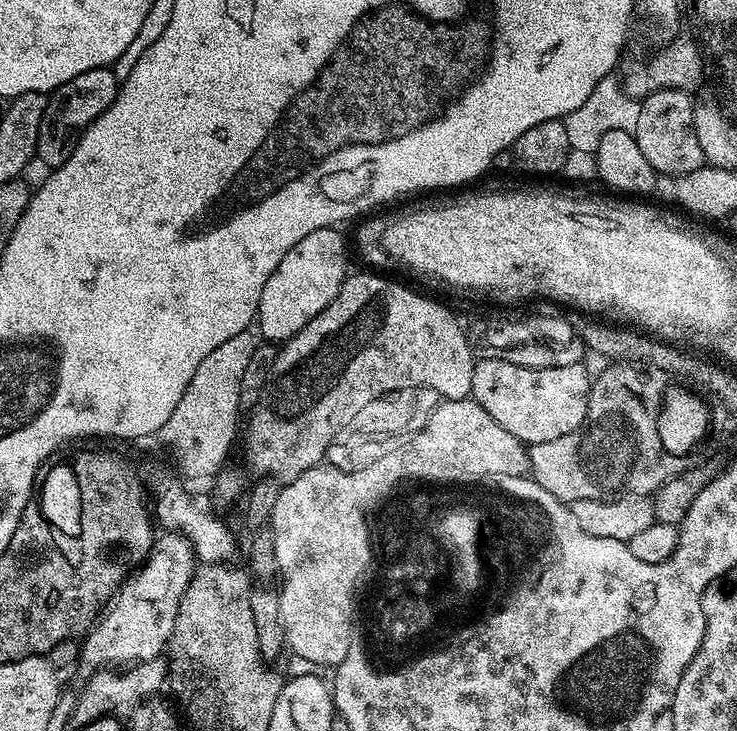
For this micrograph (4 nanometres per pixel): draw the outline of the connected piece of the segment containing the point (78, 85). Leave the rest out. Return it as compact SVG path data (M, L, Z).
M106 67L86 70L86 74L78 74L78 78L70 78L70 82L55 88L47 97L48 105L42 114L35 159L39 162L41 160L46 166L45 169L61 168L66 158L70 158L74 146L80 141L81 134L107 108L112 107L117 87L115 71L111 67Z

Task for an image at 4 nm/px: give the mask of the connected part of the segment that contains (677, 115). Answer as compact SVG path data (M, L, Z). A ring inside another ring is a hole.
M667 88L640 100L638 126L635 132L638 150L650 162L661 177L685 176L705 167L702 146L698 146L698 134L694 134L694 110L696 104L682 88Z

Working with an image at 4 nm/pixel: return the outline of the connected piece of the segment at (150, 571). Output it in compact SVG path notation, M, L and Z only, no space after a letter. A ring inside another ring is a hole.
M164 534L152 545L147 560L124 580L120 591L108 601L99 620L80 645L81 665L96 670L101 666L131 666L141 660L157 659L167 649L182 594L198 567L192 543L179 534Z

